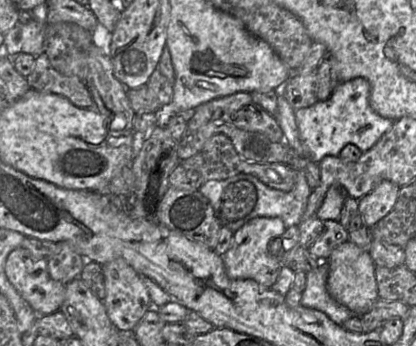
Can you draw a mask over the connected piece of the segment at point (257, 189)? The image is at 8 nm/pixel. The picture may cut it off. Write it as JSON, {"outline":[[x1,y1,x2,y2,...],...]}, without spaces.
{"outline":[[300,171,296,172,295,186,290,192,271,188,255,176,244,173,224,180,207,181,198,191,209,200,222,227,229,228,233,233,256,217,279,217,283,220,286,228,289,228,298,225,302,220,307,200,313,191,309,187,305,175]]}

